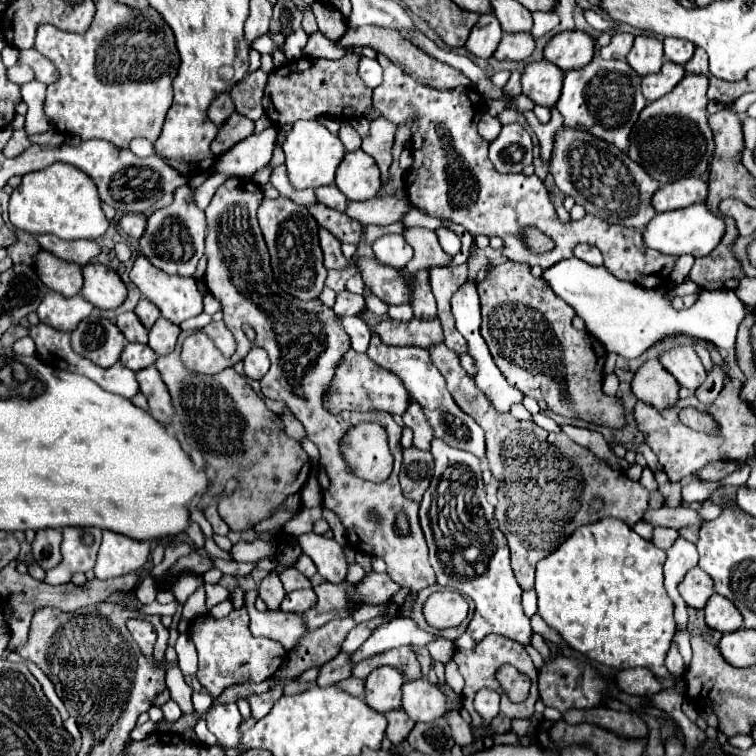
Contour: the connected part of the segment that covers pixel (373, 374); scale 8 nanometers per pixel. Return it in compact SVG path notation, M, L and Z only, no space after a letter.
M349 349L347 355L343 355L339 361L339 367L335 369L335 377L331 381L331 387L327 387L323 401L327 411L333 415L343 411L387 411L391 415L403 415L409 405L407 389L403 387L401 379L395 373L373 363L367 355L355 353L353 349Z

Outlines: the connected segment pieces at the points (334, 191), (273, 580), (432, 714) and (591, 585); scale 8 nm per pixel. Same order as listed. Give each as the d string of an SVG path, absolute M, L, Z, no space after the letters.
M325 185L315 189L315 197L319 203L337 209L337 211L345 211L347 209L347 197L335 187L335 185Z
M271 571L259 585L259 597L267 603L267 609L279 609L283 597L285 597L285 589L275 571Z
M427 679L407 681L403 685L403 709L413 721L435 721L447 713L443 691Z
M603 517L579 527L555 553L537 563L535 591L539 597L539 615L553 627L575 651L615 669L645 667L655 677L665 679L669 671L665 657L675 635L675 605L663 587L663 563L667 555L651 541L639 537L627 523Z

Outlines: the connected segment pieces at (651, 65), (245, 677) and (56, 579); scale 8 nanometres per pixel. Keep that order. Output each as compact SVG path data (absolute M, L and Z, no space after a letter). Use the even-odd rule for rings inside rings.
M635 37L625 61L641 77L657 73L663 65L663 43L653 37Z
M245 607L233 609L223 619L215 619L209 613L195 617L195 621L189 627L189 637L195 643L199 653L197 679L213 699L217 699L231 685L239 685L247 681L261 683L269 679L285 661L285 649L279 647L279 643L251 635L249 615ZM193 629L195 629L195 635L193 635Z
M65 527L61 553L63 561L45 573L47 585L61 585L71 581L71 575L81 571L87 573L95 565L95 555L101 545L99 527Z

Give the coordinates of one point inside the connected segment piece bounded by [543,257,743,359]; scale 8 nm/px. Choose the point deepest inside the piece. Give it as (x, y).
(628, 319)

